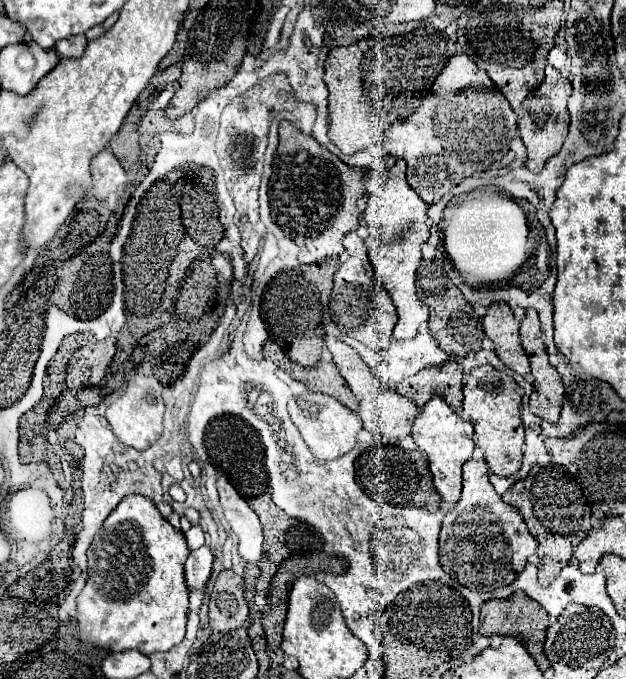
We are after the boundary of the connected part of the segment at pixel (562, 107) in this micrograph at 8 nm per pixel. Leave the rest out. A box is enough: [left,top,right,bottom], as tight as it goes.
[518,80,572,172]

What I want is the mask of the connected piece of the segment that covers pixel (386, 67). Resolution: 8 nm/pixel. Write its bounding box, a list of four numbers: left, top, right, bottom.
[324,28,444,152]

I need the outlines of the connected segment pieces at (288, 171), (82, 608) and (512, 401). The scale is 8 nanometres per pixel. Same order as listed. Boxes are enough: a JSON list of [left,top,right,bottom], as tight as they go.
[[268,120,364,264],[78,496,188,656],[454,351,524,476]]

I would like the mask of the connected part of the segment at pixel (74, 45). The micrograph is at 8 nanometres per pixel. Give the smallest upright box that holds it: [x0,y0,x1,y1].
[54,36,86,58]

